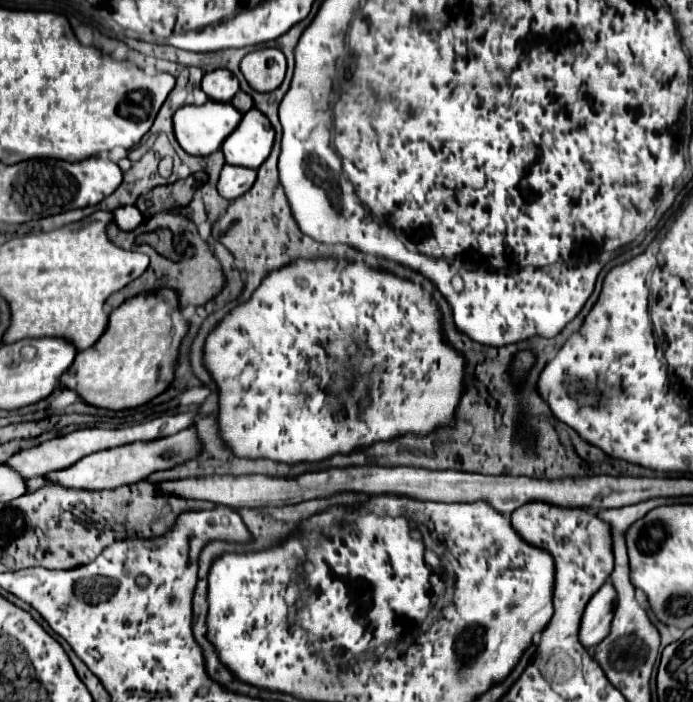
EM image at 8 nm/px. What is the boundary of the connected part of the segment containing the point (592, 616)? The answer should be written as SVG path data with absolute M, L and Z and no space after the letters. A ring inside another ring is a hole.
M606 581L598 593L588 601L582 625L580 625L580 643L588 649L598 645L610 633L610 621L614 613L614 585Z

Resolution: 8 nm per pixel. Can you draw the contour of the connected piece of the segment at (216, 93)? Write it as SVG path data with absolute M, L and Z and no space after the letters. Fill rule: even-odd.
M216 69L204 75L202 79L202 91L212 99L212 101L220 101L220 103L230 103L232 97L238 93L240 85L238 79L234 77L234 73L230 73L228 69Z

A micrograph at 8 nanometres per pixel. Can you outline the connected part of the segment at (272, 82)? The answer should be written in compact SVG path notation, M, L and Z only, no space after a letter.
M258 49L242 59L240 69L252 89L274 91L286 75L286 57L278 49Z

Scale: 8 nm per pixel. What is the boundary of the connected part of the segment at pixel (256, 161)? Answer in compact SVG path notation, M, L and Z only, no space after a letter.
M252 107L244 113L234 133L222 143L222 153L228 165L258 169L270 155L272 143L274 129L270 121L256 107Z

